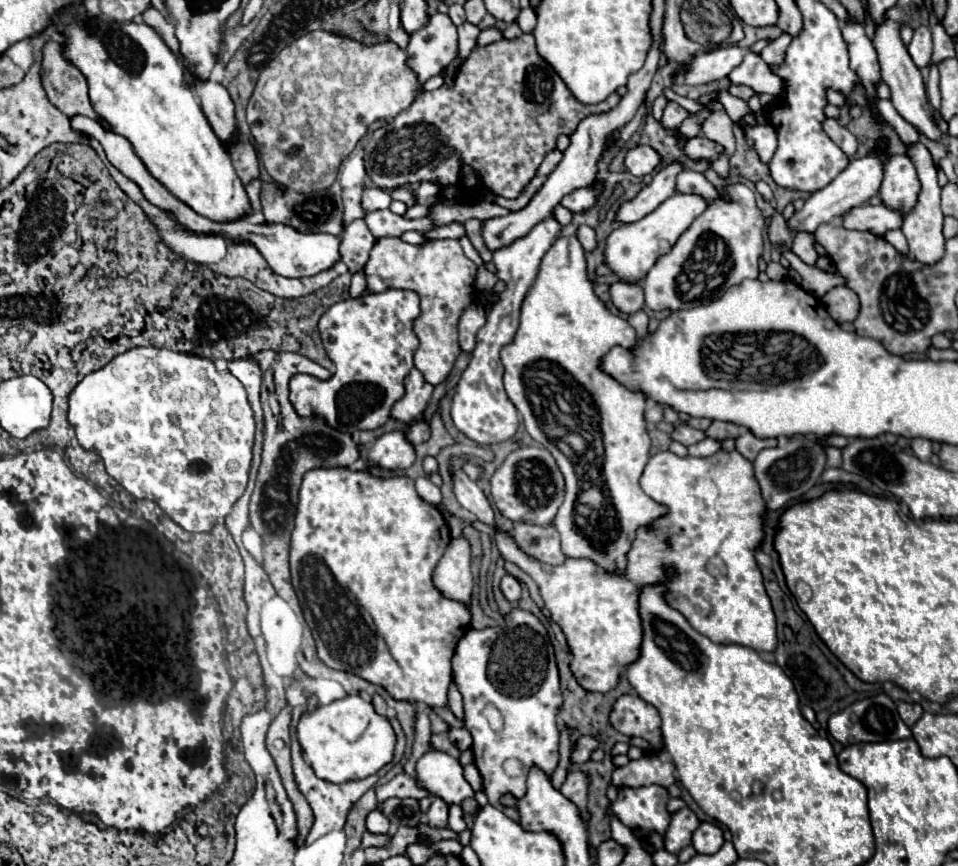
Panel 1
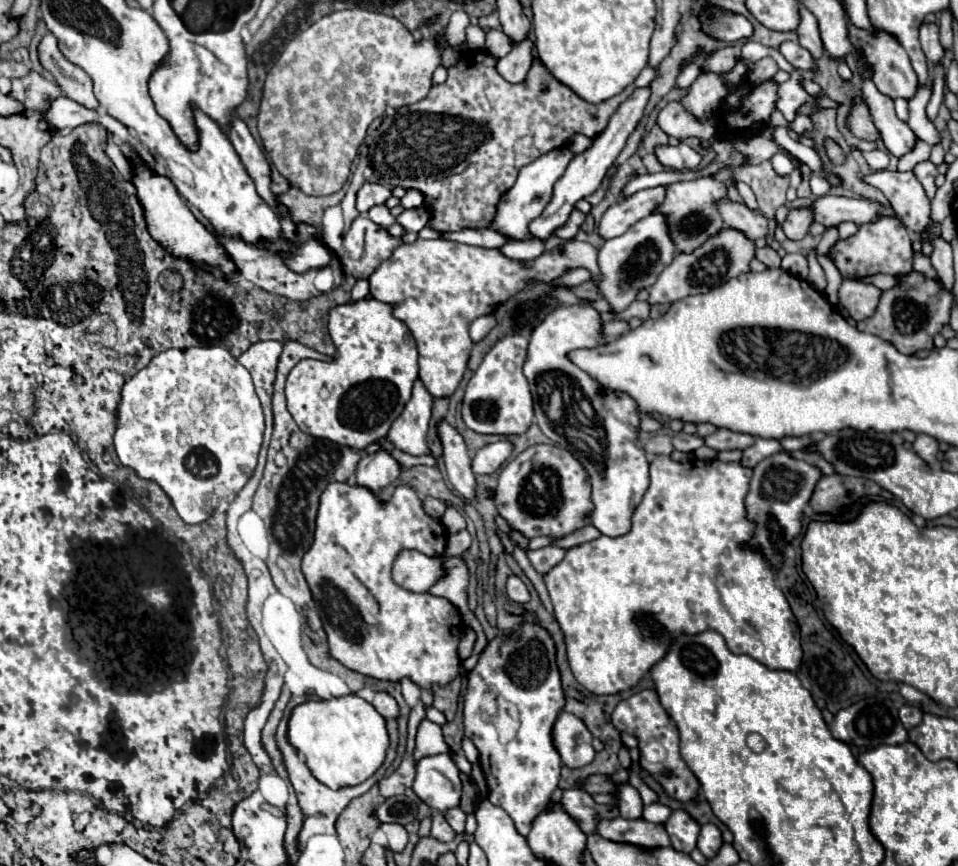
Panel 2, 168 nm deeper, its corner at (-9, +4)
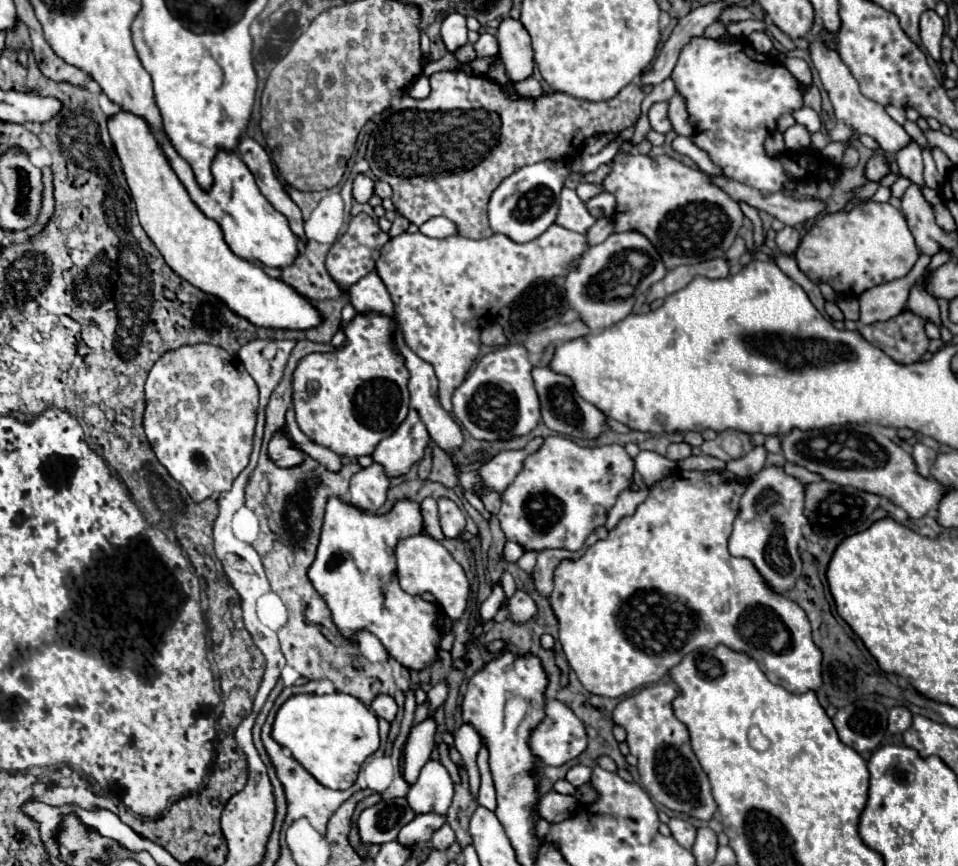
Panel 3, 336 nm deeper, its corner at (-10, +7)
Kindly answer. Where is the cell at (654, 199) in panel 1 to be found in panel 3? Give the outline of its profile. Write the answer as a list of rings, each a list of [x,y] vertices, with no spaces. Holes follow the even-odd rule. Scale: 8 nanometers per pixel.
[[[602,217],[602,219],[598,219],[588,229],[586,237],[588,237],[588,241],[592,241],[592,245],[598,245],[598,243],[602,243],[612,233],[614,233],[614,221],[612,221],[612,217]]]

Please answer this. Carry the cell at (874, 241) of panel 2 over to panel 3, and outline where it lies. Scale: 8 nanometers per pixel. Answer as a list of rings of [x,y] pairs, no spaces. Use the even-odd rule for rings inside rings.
[[[858,203],[850,213],[826,213],[804,235],[796,261],[812,281],[826,281],[834,291],[856,297],[864,289],[906,277],[916,263],[918,247],[906,219],[890,203]]]

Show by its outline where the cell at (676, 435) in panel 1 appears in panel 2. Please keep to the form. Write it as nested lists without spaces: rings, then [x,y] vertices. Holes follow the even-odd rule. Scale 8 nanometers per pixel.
[[[679,432],[673,436],[673,448],[679,452],[695,452],[699,446],[703,446],[703,438],[699,434],[685,434]]]

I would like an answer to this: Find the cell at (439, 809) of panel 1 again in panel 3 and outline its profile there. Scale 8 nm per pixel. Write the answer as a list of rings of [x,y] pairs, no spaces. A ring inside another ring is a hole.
[[[442,825],[442,827],[436,829],[434,835],[432,835],[432,843],[434,843],[436,849],[448,849],[448,845],[452,845],[454,841],[456,841],[456,837],[454,837],[450,825]]]

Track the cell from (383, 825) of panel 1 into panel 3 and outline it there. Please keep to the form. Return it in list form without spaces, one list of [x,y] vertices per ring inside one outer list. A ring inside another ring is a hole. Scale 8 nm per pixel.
[[[426,813],[426,815],[416,815],[408,825],[404,825],[398,833],[398,843],[408,845],[408,847],[416,847],[422,845],[424,841],[428,841],[432,837],[432,831],[440,829],[444,823],[448,821],[446,815],[438,815],[438,813]]]

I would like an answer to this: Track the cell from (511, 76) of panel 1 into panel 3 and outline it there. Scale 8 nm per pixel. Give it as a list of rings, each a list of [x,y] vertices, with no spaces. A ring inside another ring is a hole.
[[[462,69],[434,73],[430,77],[430,87],[432,91],[426,99],[404,95],[392,101],[390,109],[376,121],[378,125],[370,135],[366,161],[370,163],[372,173],[392,187],[392,201],[396,209],[414,225],[422,225],[428,219],[442,215],[456,223],[458,235],[468,239],[486,239],[494,235],[488,225],[488,201],[506,177],[524,165],[544,159],[572,159],[582,153],[582,145],[588,137],[636,125],[640,117],[640,103],[644,99],[644,91],[636,83],[626,85],[614,99],[600,103],[576,99],[560,91],[542,93],[538,99],[512,99],[496,81]]]

